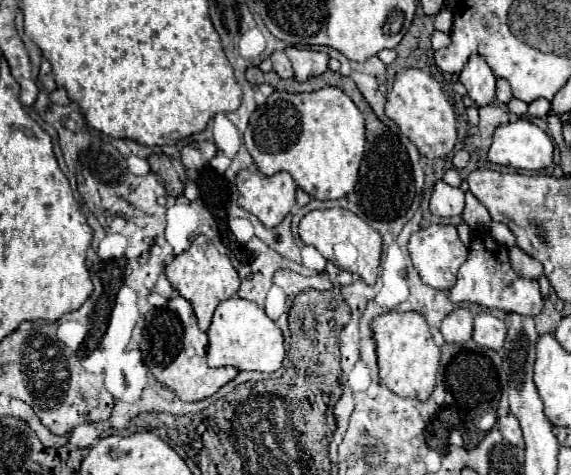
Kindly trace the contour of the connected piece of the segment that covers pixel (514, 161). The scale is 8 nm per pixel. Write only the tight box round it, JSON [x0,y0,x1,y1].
[489,119,553,171]

